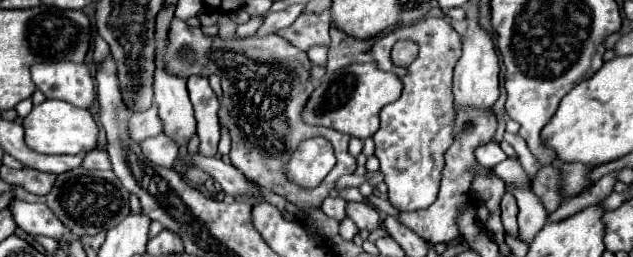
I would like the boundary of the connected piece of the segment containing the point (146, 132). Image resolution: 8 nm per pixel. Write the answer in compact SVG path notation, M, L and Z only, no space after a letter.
M153 105L147 111L135 111L129 117L129 133L137 143L159 135L161 133L161 117L157 117L157 107Z

